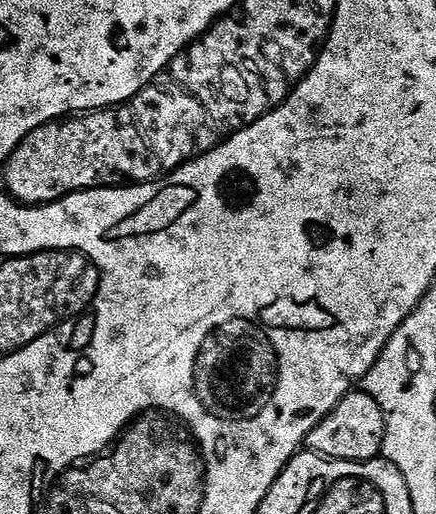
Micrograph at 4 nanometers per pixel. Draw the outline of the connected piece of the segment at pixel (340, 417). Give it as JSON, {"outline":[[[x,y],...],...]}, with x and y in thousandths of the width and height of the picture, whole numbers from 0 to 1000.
{"outline":[[[803,763],[706,848],[700,868],[716,881],[739,883],[766,899],[851,899],[883,866],[883,805],[849,767]]]}

